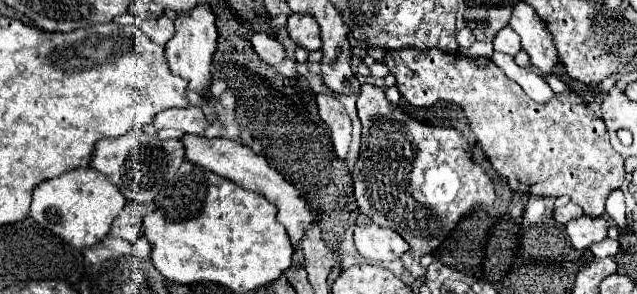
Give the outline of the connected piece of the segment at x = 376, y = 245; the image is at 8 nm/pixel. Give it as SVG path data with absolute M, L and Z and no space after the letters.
M378 224L354 226L354 244L356 250L370 262L386 262L400 258L406 252L406 242L390 228Z

